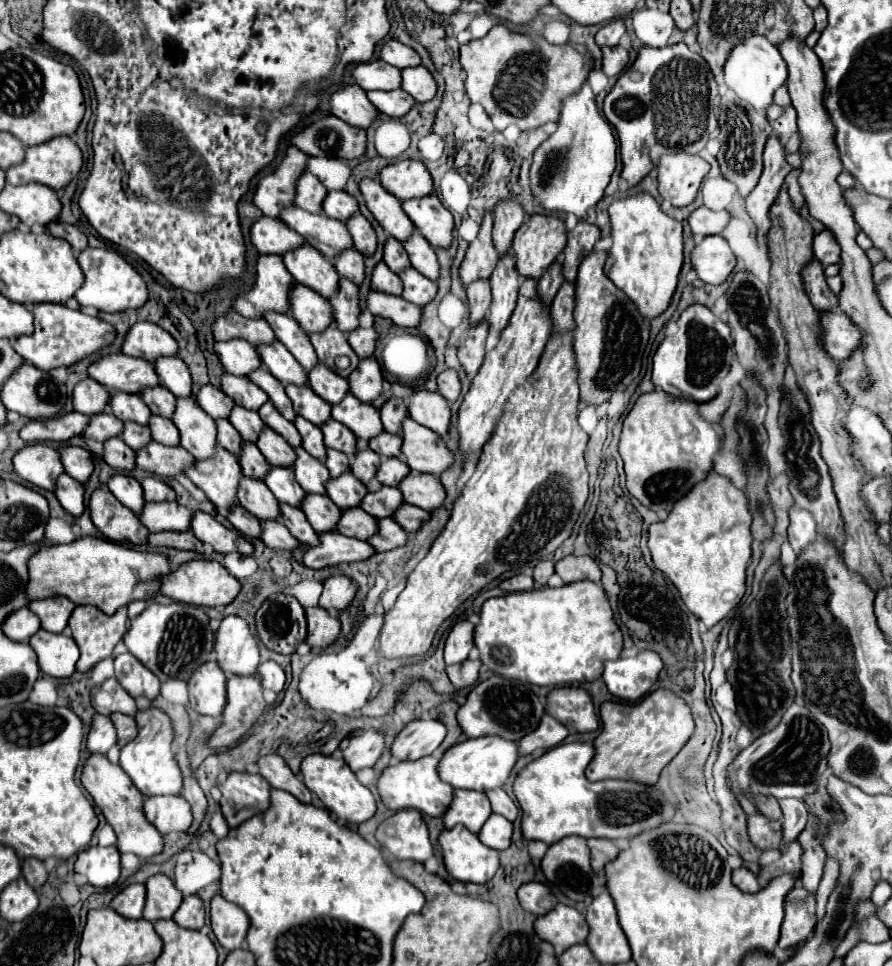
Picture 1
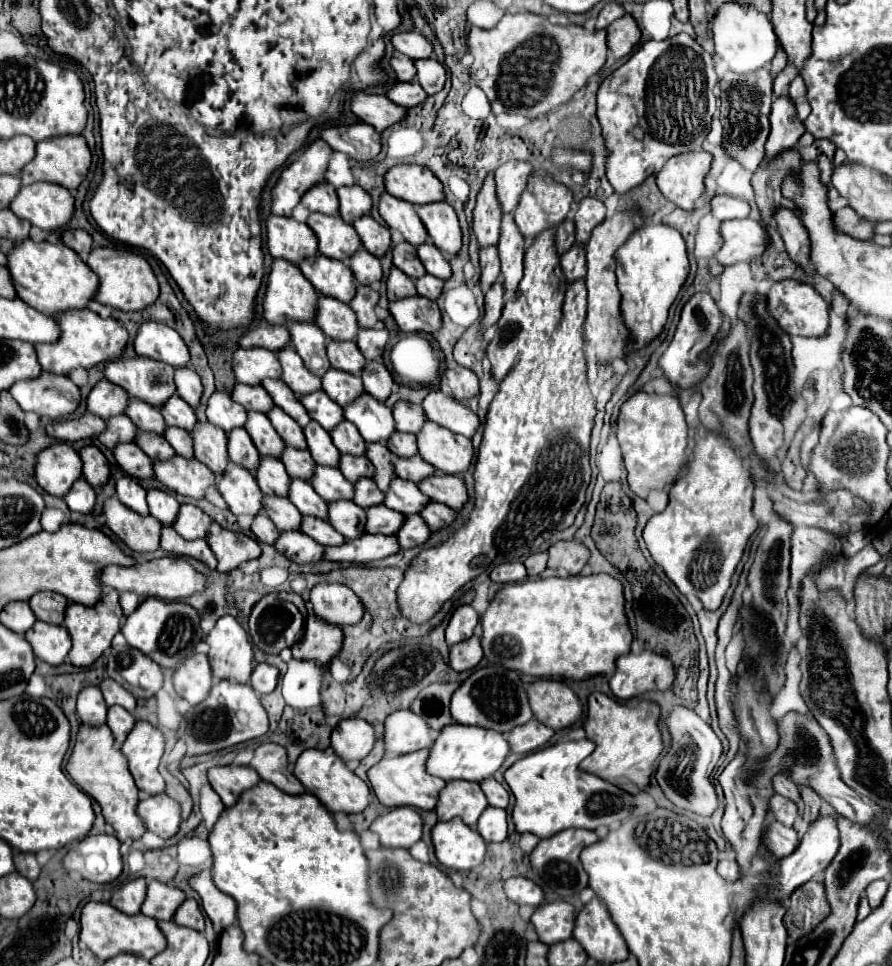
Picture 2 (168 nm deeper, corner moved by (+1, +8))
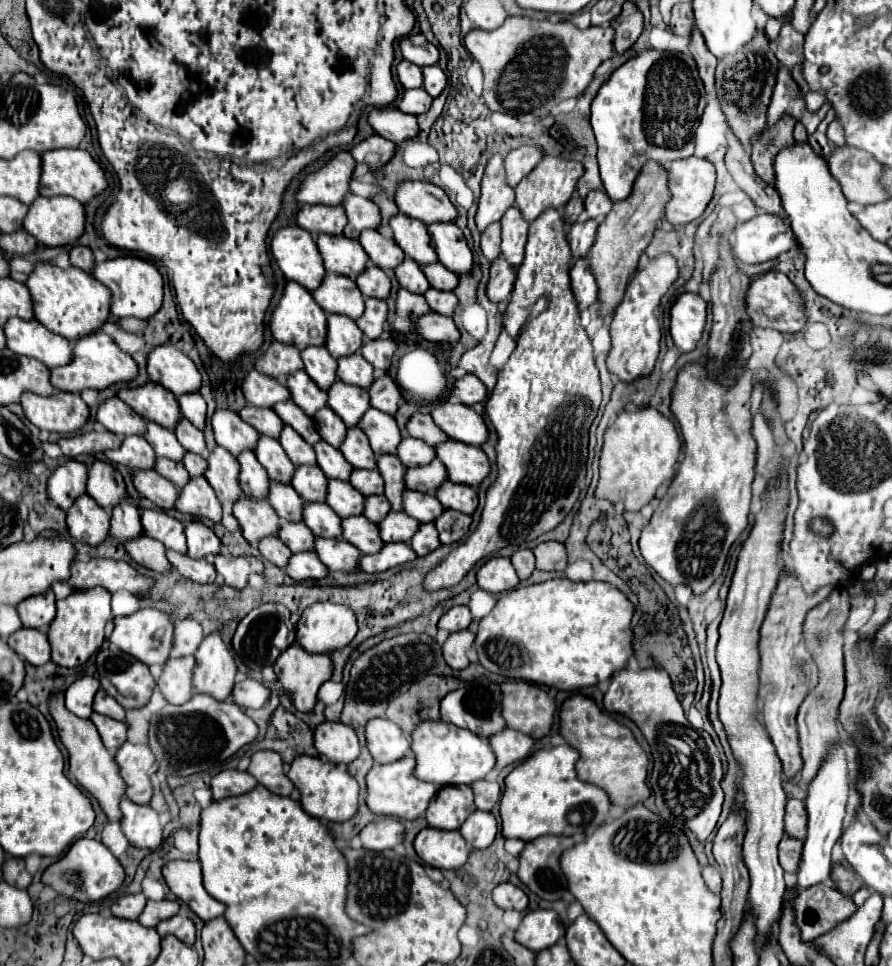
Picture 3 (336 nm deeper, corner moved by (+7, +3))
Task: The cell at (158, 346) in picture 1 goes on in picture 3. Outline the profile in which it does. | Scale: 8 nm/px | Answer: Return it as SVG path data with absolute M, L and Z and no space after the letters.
M173 346L155 348L149 354L147 372L153 382L161 384L175 396L199 392L201 388L201 374L193 360Z

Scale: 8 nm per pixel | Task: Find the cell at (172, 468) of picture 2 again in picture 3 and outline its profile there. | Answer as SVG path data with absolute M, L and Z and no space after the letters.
M191 478L189 484L179 492L179 500L175 506L181 514L193 518L207 518L215 524L221 522L221 504L205 478Z

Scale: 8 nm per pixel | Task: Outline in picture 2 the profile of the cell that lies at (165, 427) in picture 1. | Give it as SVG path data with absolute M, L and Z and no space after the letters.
M167 425L163 435L165 435L165 439L169 441L169 445L175 449L177 455L185 455L185 457L191 455L191 457L193 457L193 441L191 441L191 435L189 435L185 429Z

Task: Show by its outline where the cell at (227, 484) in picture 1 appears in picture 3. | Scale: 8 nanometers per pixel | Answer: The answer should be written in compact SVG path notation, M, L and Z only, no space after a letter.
M241 496L233 506L233 514L241 524L243 536L253 546L257 546L257 542L261 538L277 536L277 530L281 526L281 518L269 506L267 500L263 502L263 500L253 500L253 498Z

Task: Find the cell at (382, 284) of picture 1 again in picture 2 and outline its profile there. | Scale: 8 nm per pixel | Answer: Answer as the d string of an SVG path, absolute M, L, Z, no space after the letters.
M391 267L389 275L387 275L387 297L389 297L389 301L397 301L397 299L409 297L409 295L417 295L413 279L409 279L401 269Z

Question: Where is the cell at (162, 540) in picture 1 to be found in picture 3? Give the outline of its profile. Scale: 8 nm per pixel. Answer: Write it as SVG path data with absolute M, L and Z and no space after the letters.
M167 550L167 558L181 576L185 576L197 584L213 584L217 580L215 568L205 558L193 560L193 558L173 552L173 550Z

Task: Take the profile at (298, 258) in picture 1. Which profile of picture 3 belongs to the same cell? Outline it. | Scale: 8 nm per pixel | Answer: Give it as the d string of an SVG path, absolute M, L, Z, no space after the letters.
M327 274L323 284L313 292L313 298L327 314L341 314L357 320L365 312L363 294L357 284L345 276Z

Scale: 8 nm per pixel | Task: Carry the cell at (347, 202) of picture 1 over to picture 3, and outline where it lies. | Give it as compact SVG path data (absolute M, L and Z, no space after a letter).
M349 194L343 202L343 208L347 210L347 218L349 218L349 224L343 232L347 238L357 240L357 234L361 234L361 230L379 228L381 224L381 212L377 204L371 202L369 198Z

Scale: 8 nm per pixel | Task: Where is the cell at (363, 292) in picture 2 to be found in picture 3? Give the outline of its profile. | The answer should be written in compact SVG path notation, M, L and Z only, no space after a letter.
M367 298L365 300L365 314L357 320L357 326L363 330L363 334L369 340L375 340L383 332L383 324L387 320L387 304L377 298Z

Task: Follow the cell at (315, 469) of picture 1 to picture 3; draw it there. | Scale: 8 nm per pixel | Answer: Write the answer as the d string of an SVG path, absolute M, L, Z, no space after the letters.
M329 480L327 500L325 500L341 518L349 518L353 514L363 514L365 498L349 484L341 480Z

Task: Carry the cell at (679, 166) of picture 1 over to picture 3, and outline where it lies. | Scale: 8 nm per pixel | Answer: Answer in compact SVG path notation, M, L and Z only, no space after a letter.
M691 156L691 158L671 162L667 166L667 170L669 170L669 190L671 190L673 198L665 208L665 218L673 226L685 226L685 224L697 220L705 212L707 204L711 202L713 186L715 186L715 168L709 160Z

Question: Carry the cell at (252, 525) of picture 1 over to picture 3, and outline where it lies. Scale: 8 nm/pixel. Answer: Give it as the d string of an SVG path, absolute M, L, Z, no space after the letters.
M277 536L263 538L257 548L259 548L259 552L261 552L263 558L267 558L269 562L273 562L279 568L285 568L287 562L289 562L289 558L291 558L291 554L293 554Z

